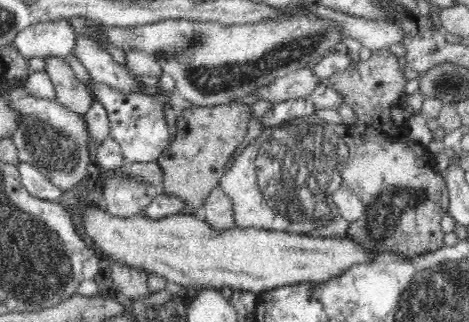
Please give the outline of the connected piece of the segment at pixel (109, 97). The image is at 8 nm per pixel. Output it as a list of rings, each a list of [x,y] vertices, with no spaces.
[[[94,80],[86,87],[88,91],[93,90],[96,99],[107,109],[111,136],[120,144],[125,162],[151,163],[161,156],[161,152],[168,147],[170,136],[163,112],[164,104],[160,100],[145,93],[124,94]]]

